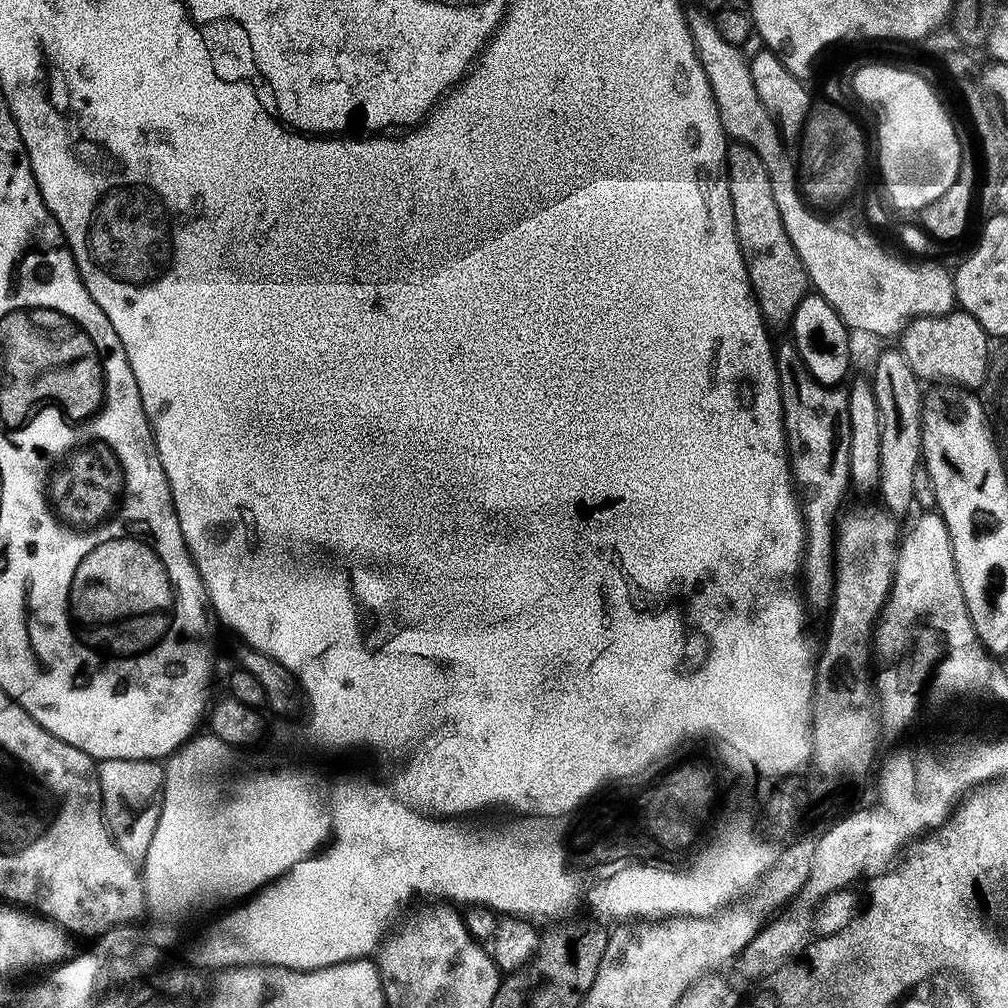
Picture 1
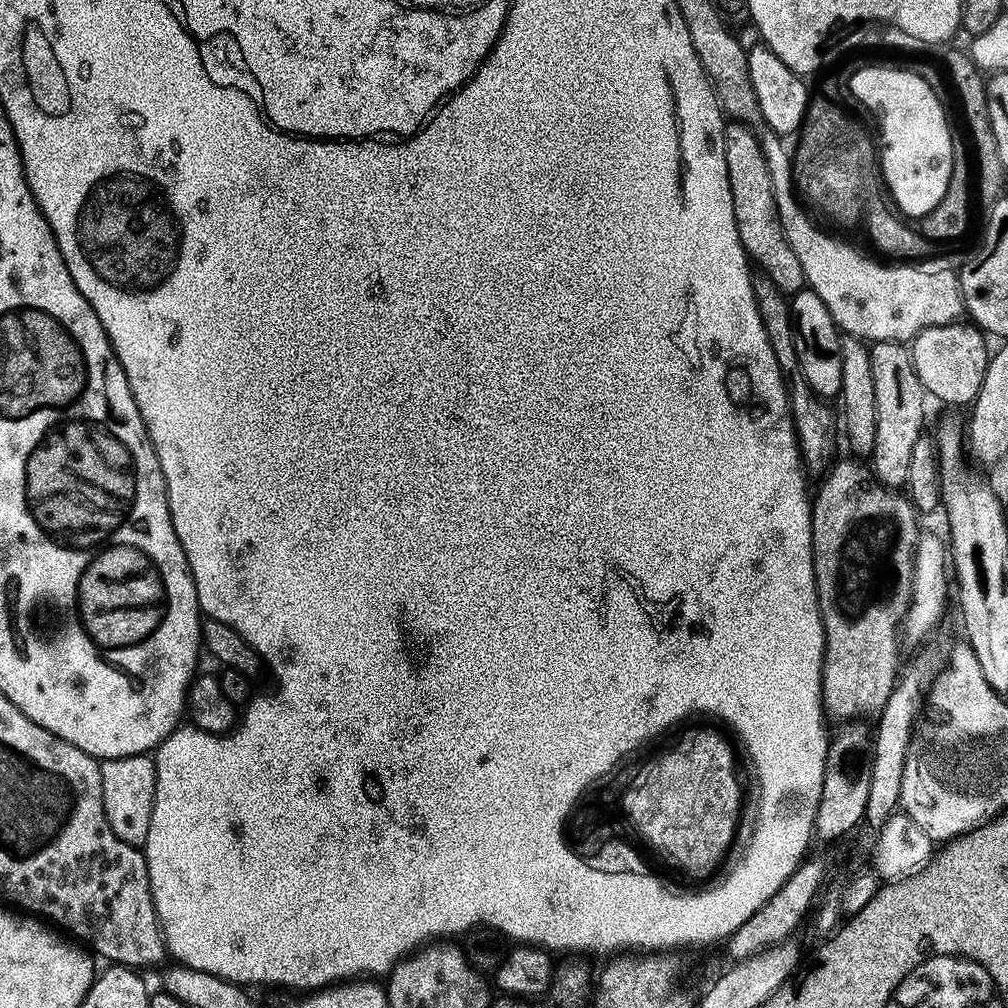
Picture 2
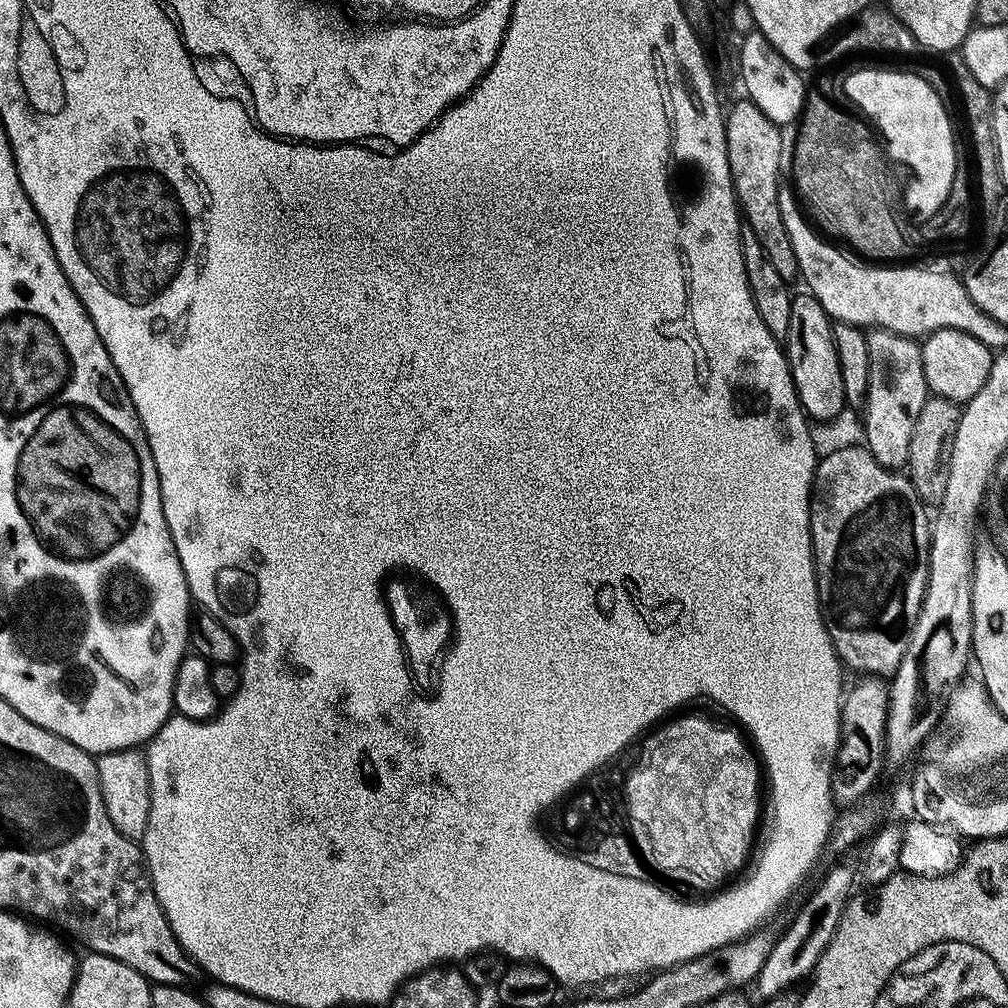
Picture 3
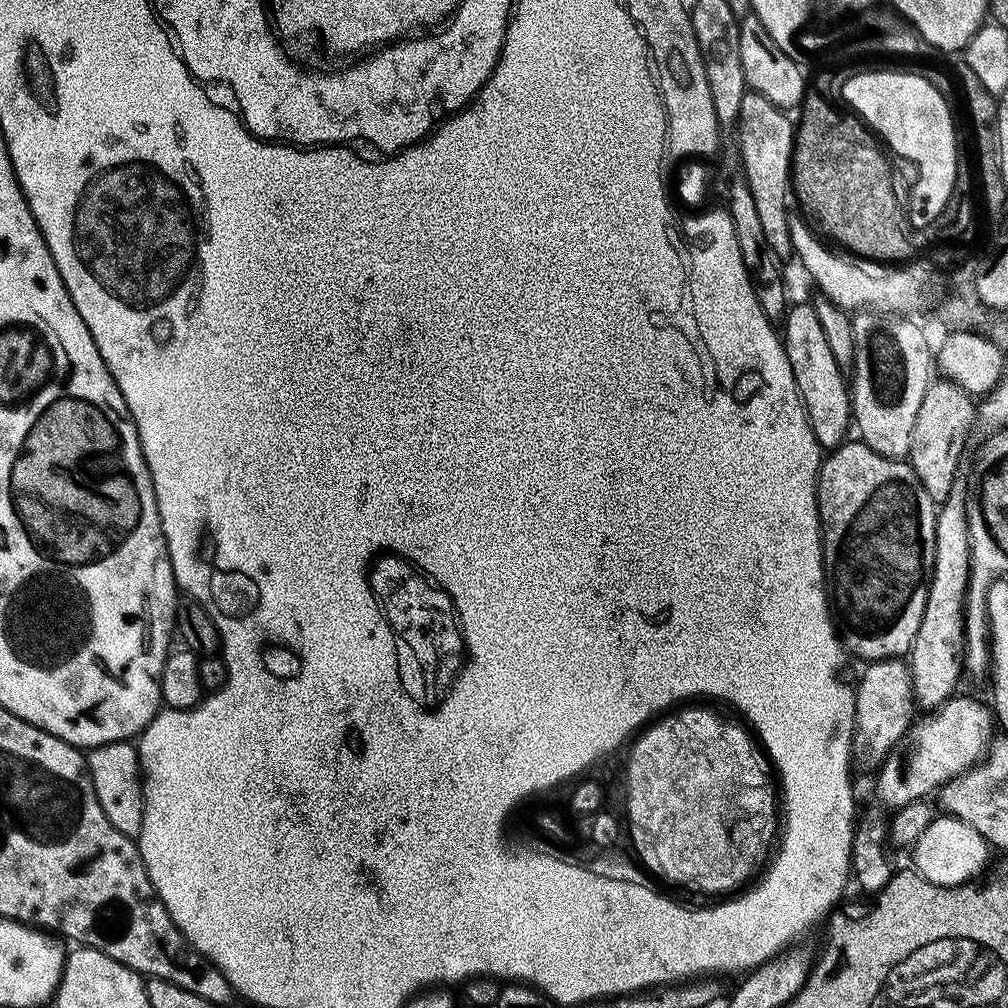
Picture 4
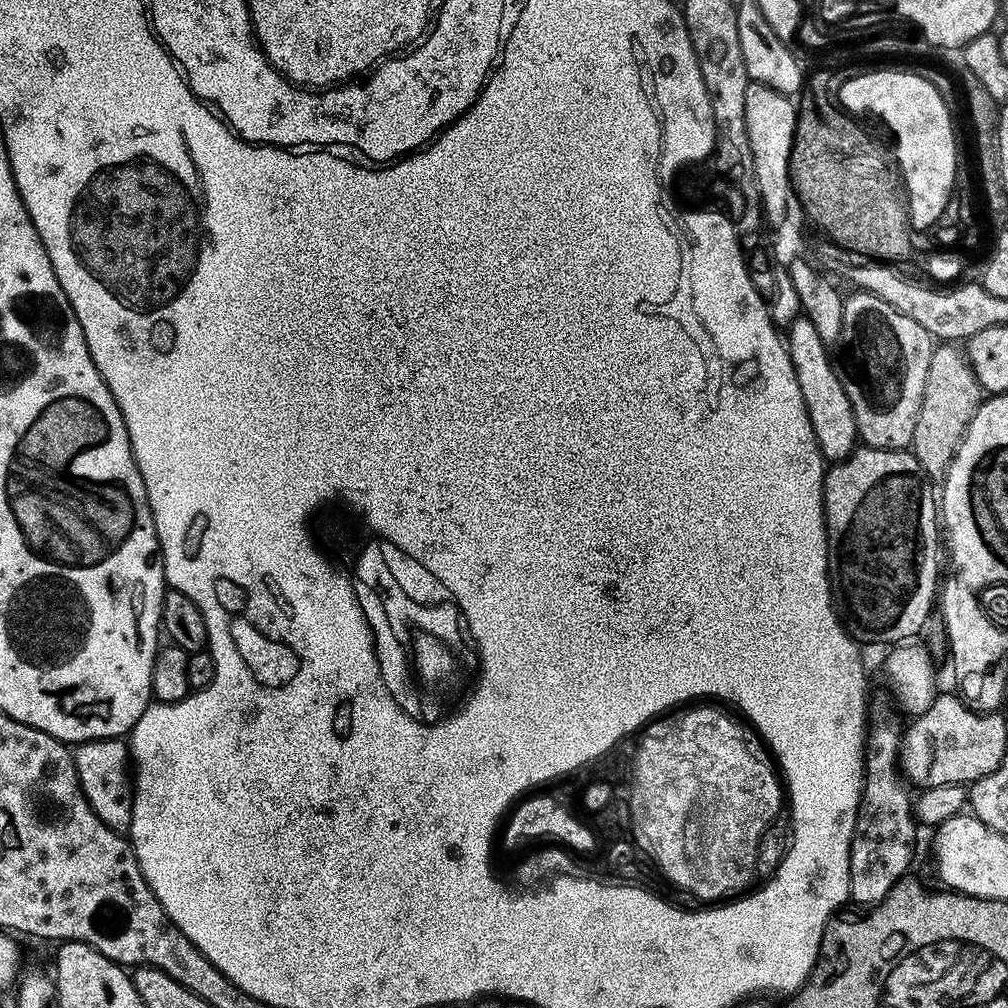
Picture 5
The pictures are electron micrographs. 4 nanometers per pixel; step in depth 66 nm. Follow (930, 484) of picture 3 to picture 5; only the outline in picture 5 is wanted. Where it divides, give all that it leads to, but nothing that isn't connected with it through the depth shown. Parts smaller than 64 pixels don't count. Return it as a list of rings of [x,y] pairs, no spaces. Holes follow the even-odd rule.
[[[948,342],[933,347],[930,370],[926,370],[926,386],[922,390],[922,406],[918,406],[918,422],[914,422],[910,451],[918,458],[921,470],[929,478],[943,477],[956,457],[956,448],[964,437],[972,415],[982,403],[982,389],[968,364],[968,357],[956,348]]]

